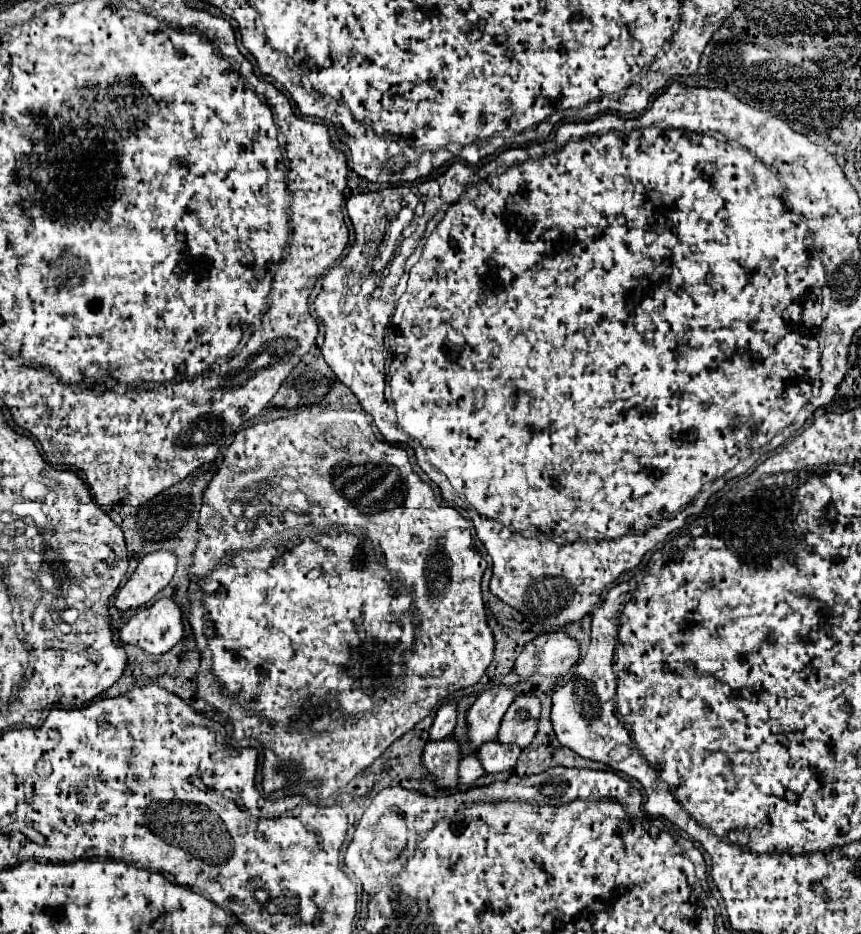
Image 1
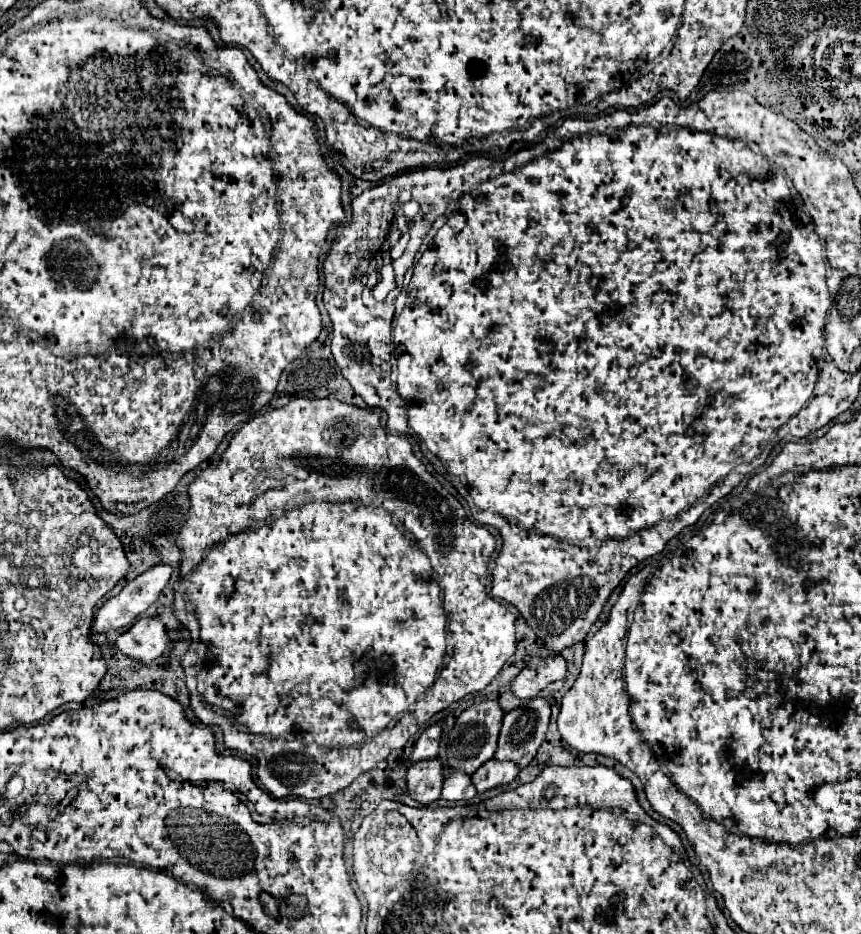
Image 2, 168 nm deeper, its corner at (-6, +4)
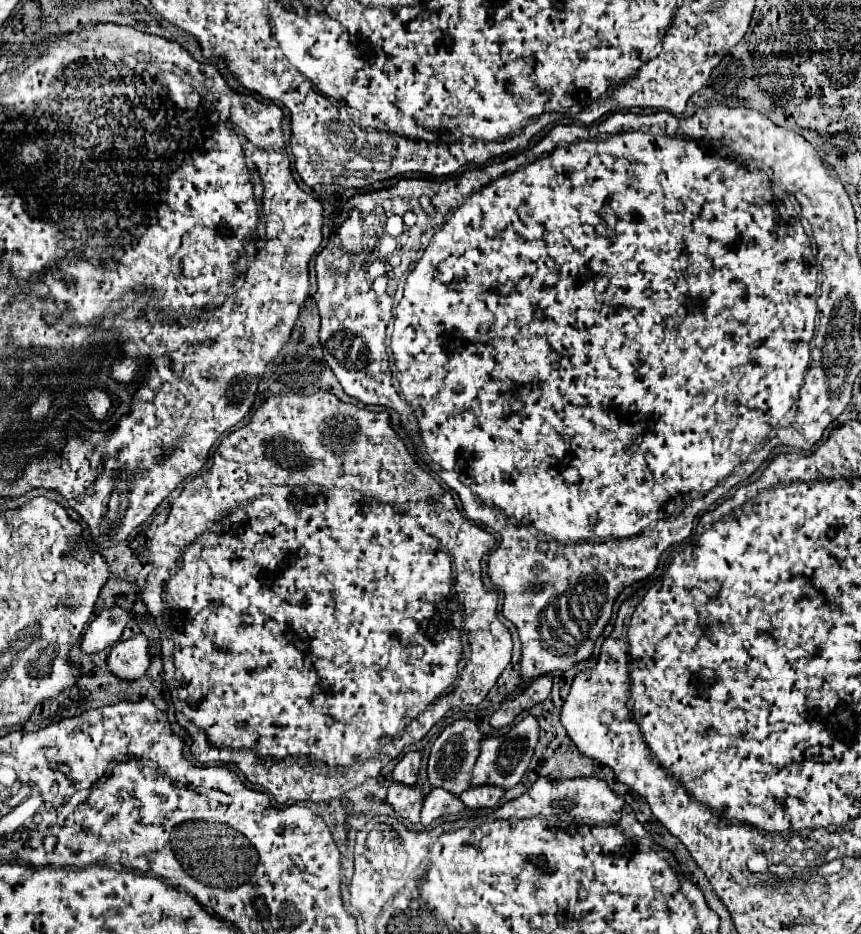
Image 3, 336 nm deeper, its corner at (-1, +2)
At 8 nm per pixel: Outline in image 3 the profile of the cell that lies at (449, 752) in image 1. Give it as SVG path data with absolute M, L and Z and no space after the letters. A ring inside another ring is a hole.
M393 783L387 789L387 805L401 815L403 819L407 819L409 823L419 823L419 811L421 811L421 803L423 803L423 793L421 787L399 787L397 783Z

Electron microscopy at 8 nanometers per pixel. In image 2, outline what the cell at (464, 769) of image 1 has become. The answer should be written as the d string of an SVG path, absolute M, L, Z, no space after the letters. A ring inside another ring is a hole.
M460 769L452 771L446 781L444 781L444 789L442 789L442 799L446 801L458 801L458 799L472 799L476 797L476 785L472 783L472 777Z

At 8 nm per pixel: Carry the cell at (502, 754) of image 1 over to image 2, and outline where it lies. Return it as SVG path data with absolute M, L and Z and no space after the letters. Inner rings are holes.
M490 759L472 775L472 781L478 791L486 791L486 789L514 781L518 773L520 773L520 767L514 761Z

